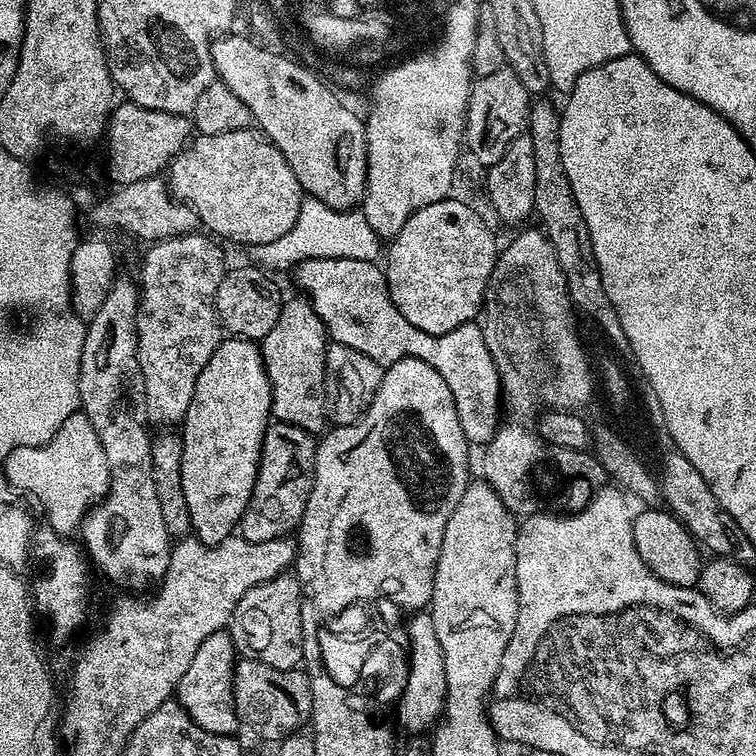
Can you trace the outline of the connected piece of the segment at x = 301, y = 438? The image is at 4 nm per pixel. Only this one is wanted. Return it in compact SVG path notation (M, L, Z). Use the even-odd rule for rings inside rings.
M281 420L269 423L260 451L258 478L254 482L254 490L250 494L250 502L246 506L244 516L240 519L238 532L245 540L283 540L299 529L314 482L317 443L317 437L313 433L298 426Z

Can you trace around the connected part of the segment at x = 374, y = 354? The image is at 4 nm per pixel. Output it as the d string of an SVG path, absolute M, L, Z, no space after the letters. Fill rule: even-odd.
M310 258L296 265L294 275L301 288L297 289L314 306L318 318L322 318L331 343L350 346L350 350L374 358L381 366L407 356L434 366L446 386L450 386L450 394L454 394L458 422L462 422L462 434L466 434L469 445L486 445L502 421L502 393L498 370L490 358L490 350L486 350L486 338L479 323L463 324L441 336L431 336L410 326L398 314L388 293L385 269L378 265L358 258Z

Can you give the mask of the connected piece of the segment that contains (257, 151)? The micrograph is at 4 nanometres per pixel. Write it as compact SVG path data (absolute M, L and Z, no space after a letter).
M255 127L230 130L230 134L197 135L172 159L166 169L166 179L172 195L192 207L201 225L221 241L233 240L245 246L274 242L274 238L282 238L282 234L286 234L286 230L298 222L302 199L298 178L294 170L290 170L290 162L286 162L268 137Z

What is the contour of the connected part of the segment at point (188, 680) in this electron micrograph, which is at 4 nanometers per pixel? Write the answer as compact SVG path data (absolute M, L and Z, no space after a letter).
M225 630L210 634L190 661L186 674L182 674L182 682L178 682L174 696L180 701L181 706L190 714L190 718L202 730L219 736L230 736L241 727L241 722L236 717L234 694L232 693L232 679L238 653L232 641L231 631Z

